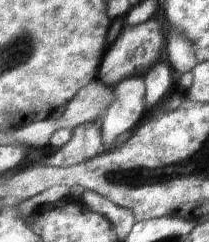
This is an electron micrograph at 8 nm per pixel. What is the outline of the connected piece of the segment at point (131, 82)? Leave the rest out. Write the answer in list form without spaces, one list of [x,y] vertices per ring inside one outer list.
[[[145,75],[127,77],[113,86],[115,99],[107,107],[101,125],[103,145],[115,147],[117,137],[124,131],[134,129],[147,111]]]

